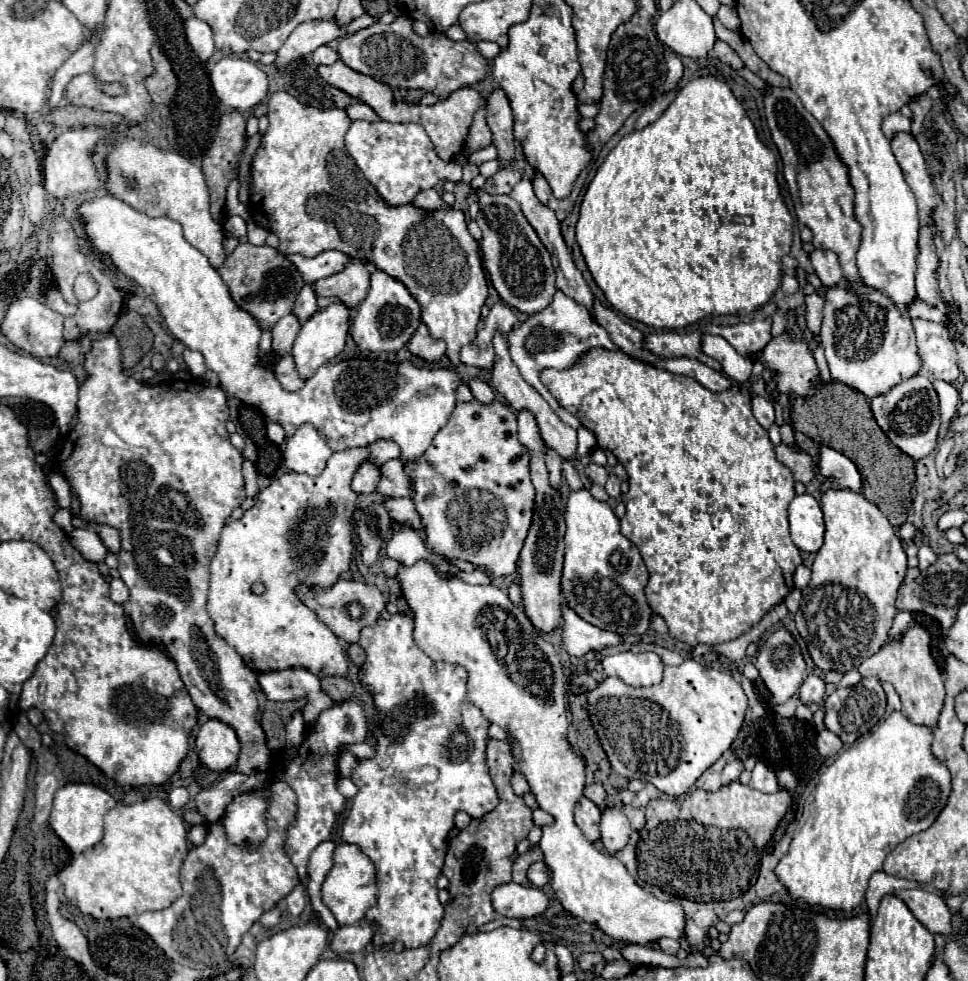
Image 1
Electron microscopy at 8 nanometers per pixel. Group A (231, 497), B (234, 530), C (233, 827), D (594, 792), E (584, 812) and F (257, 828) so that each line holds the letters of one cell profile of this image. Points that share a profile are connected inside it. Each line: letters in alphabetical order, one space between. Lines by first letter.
A
B
C F
D
E

